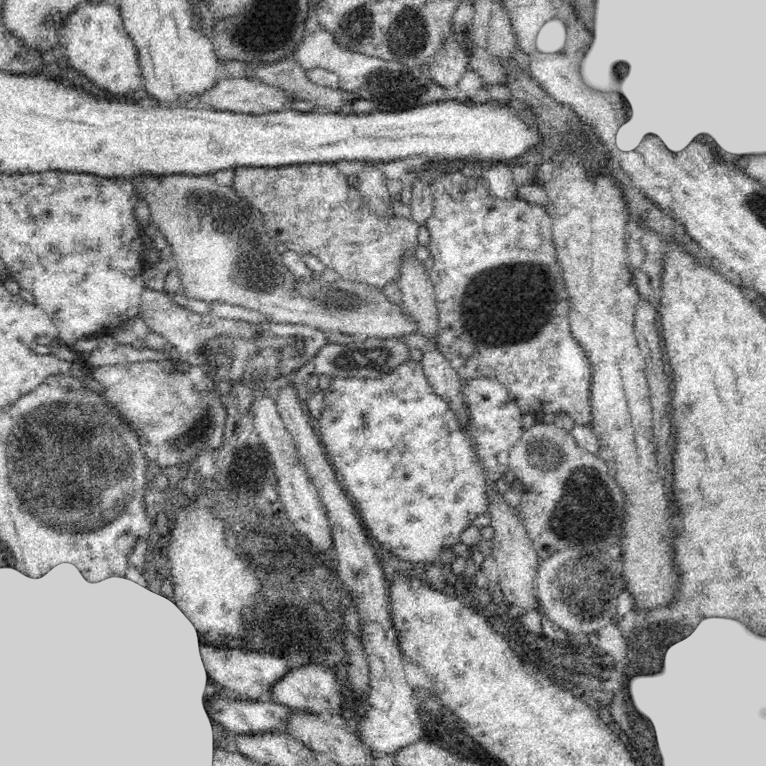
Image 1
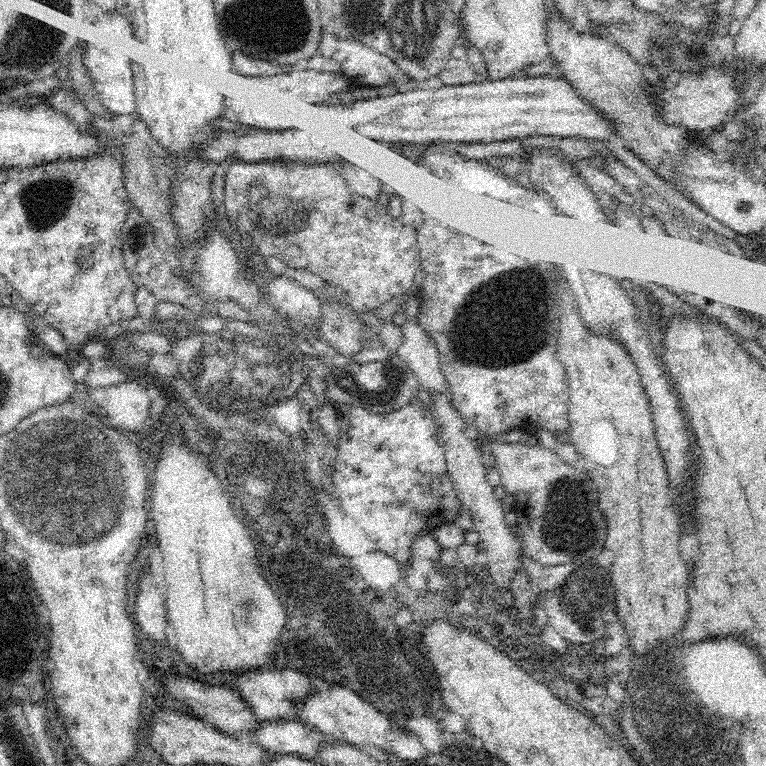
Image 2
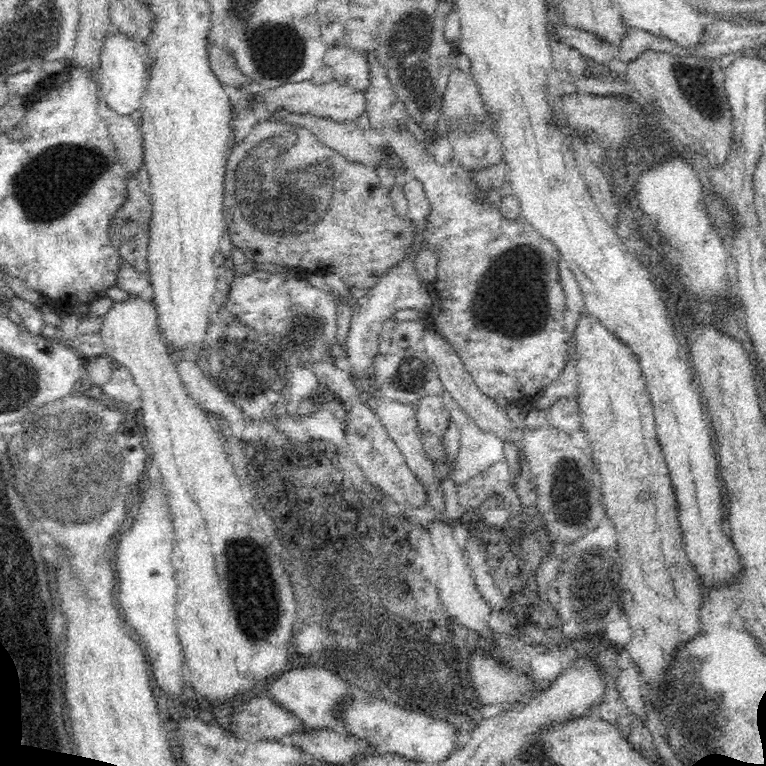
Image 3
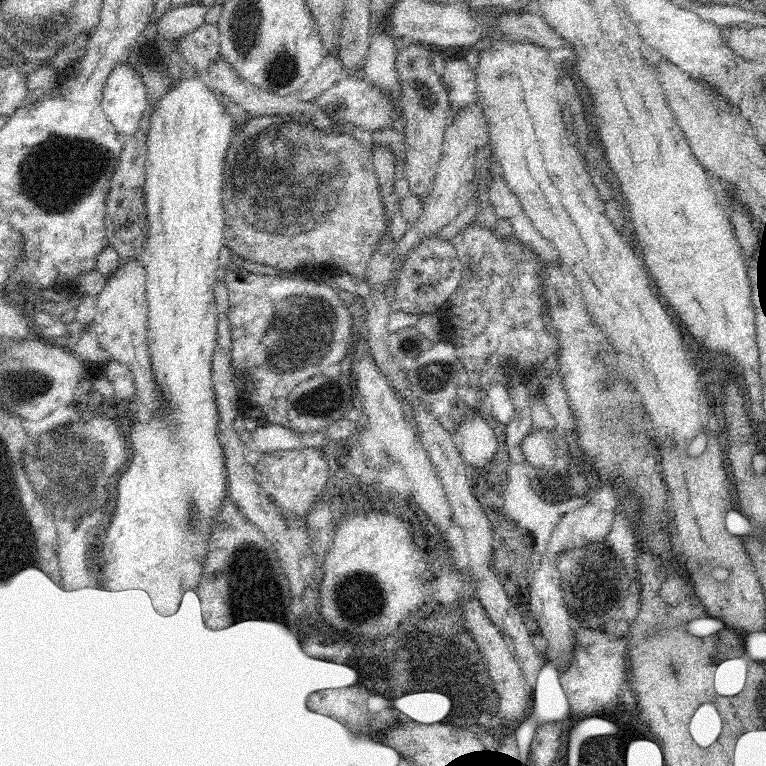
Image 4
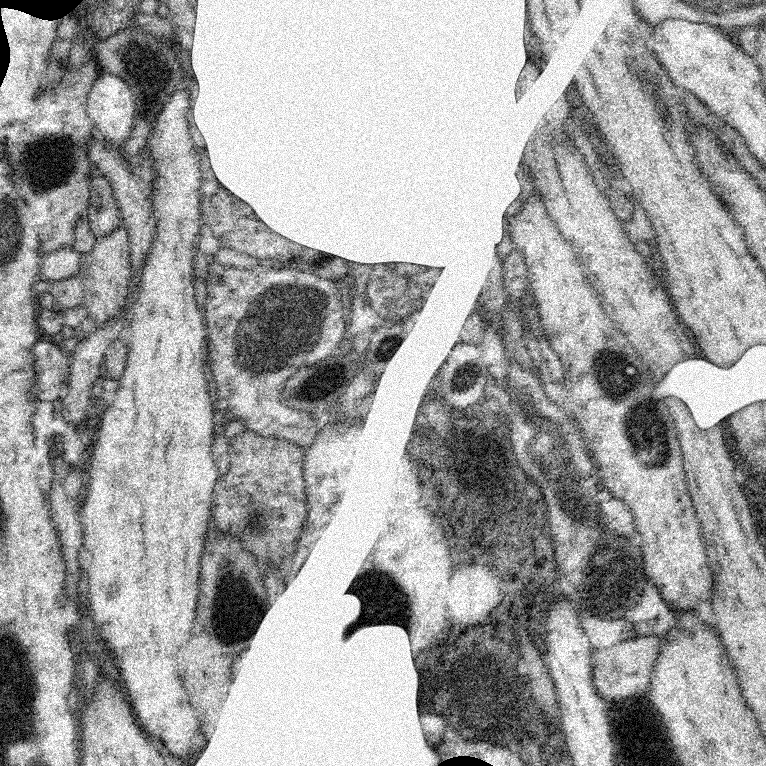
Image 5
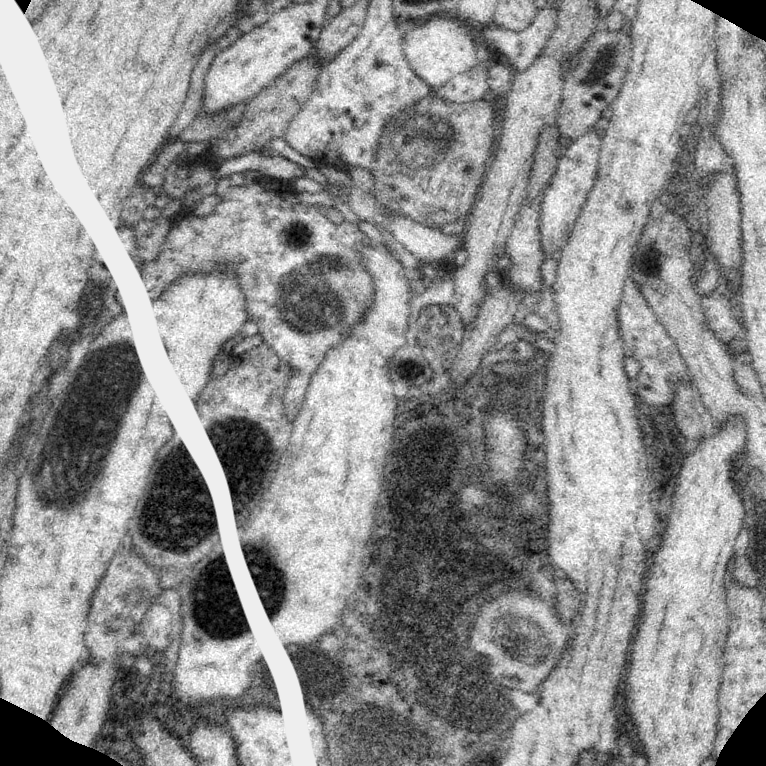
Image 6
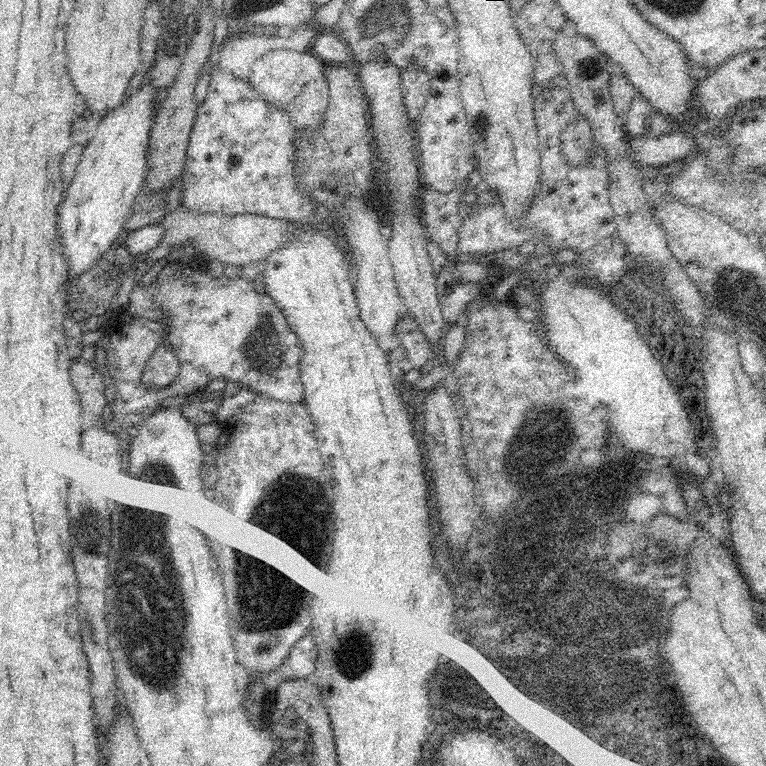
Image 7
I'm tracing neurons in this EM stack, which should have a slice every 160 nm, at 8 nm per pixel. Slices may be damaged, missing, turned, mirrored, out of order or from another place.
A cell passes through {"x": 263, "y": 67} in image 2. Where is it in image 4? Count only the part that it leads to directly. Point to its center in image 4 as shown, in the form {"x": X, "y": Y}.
{"x": 201, "y": 47}

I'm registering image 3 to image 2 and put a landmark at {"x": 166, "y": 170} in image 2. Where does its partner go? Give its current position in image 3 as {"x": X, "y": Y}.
{"x": 169, "y": 163}

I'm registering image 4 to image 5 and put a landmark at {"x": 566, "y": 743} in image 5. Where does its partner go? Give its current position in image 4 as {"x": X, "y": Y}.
{"x": 559, "y": 739}

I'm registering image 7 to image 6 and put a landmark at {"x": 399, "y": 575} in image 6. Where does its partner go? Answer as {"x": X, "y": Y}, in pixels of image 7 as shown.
{"x": 488, "y": 541}

